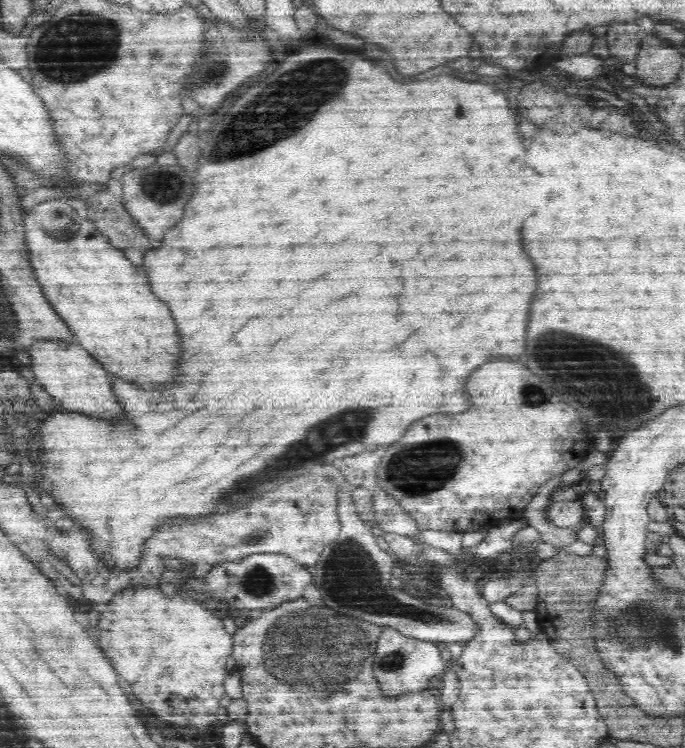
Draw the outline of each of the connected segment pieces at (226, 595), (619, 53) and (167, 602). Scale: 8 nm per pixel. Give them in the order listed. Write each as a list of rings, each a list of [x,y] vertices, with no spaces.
[[[252,552],[240,560],[222,560],[214,564],[202,578],[208,598],[226,602],[232,610],[269,610],[302,597],[304,588],[312,584],[310,571],[280,552]]]
[[[642,16],[634,22],[612,22],[606,28],[607,50],[612,58],[624,63],[635,62],[636,52],[646,34],[652,34],[656,22],[650,16]]]
[[[156,588],[126,589],[117,592],[108,604],[100,608],[100,612],[102,614],[98,630],[102,630],[102,634],[94,641],[98,642],[104,655],[112,660],[120,678],[124,678],[132,686],[140,706],[146,706],[158,720],[162,720],[162,724],[196,730],[206,730],[213,726],[188,724],[188,720],[198,718],[202,714],[206,714],[204,718],[217,720],[218,708],[221,707],[219,703],[225,696],[222,682],[229,672],[226,669],[226,661],[233,652],[233,638],[226,632],[224,622],[208,610],[204,610],[198,602],[192,602],[182,596],[170,598]]]

